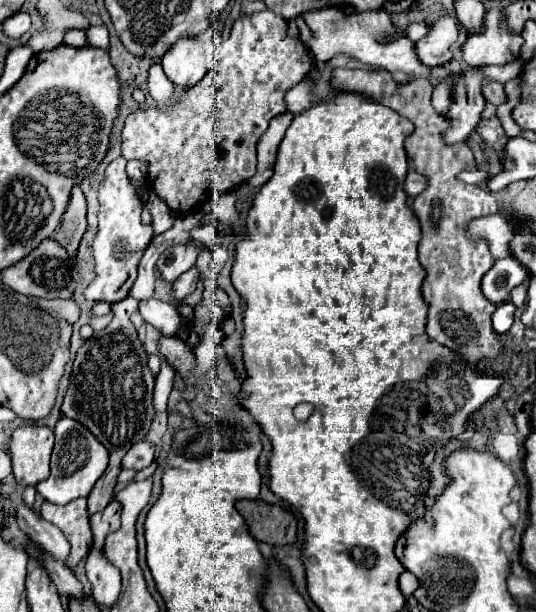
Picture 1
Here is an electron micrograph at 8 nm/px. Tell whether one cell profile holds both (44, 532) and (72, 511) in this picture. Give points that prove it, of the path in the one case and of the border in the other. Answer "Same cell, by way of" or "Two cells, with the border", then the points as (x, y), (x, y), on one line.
Two cells, with the border (40, 514), (43, 520), (54, 524), (69, 541), (71, 545), (69, 566)

